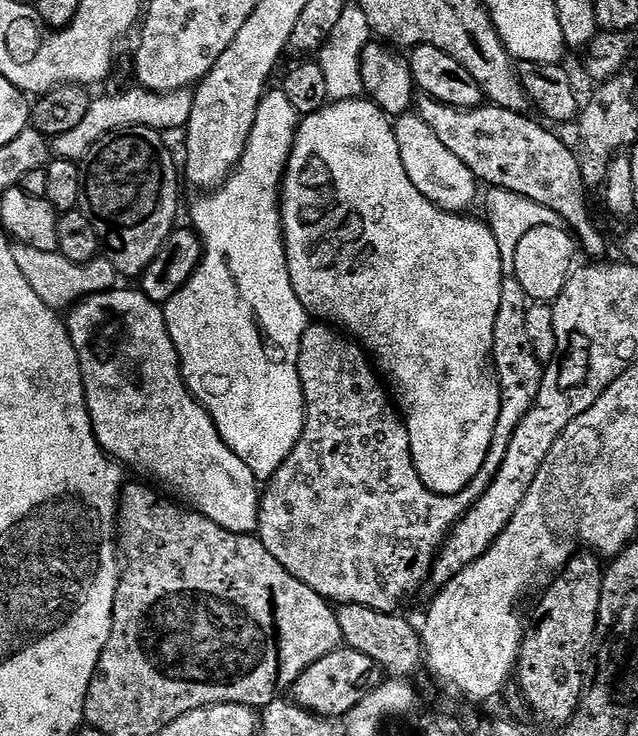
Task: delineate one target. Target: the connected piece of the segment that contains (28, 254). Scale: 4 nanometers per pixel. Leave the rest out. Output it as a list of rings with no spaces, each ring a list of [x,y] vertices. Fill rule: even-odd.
[[[17,243],[12,244],[12,253],[14,262],[18,262],[18,270],[22,270],[22,278],[26,278],[30,286],[34,286],[34,294],[38,294],[38,298],[42,298],[48,308],[71,309],[97,292],[113,291],[118,284],[118,273],[106,258],[91,260],[89,264],[75,264],[59,252],[43,252],[34,250],[34,246]]]

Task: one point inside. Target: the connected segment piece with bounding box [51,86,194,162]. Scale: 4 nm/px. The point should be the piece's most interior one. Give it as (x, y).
(165, 111)

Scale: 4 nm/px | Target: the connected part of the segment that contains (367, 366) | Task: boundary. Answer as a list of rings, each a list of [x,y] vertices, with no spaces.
[[[514,278],[505,279],[502,286],[502,302],[498,306],[498,318],[494,322],[492,362],[496,366],[496,377],[500,383],[500,413],[498,414],[498,422],[494,426],[493,444],[486,454],[486,462],[482,462],[482,470],[478,470],[478,474],[474,474],[472,481],[453,496],[440,496],[436,492],[431,492],[422,482],[422,478],[412,461],[410,438],[397,405],[390,399],[373,361],[369,359],[364,349],[355,339],[346,338],[343,331],[337,330],[327,322],[309,323],[307,330],[302,334],[302,342],[298,350],[298,378],[302,382],[302,390],[304,391],[304,429],[294,446],[294,450],[290,450],[290,458],[286,458],[286,462],[282,462],[282,466],[278,466],[276,473],[267,481],[268,488],[266,484],[263,489],[260,497],[258,526],[256,527],[262,546],[266,546],[266,550],[270,550],[270,554],[274,554],[274,558],[278,558],[278,562],[282,562],[286,571],[294,574],[294,578],[298,578],[298,582],[306,582],[306,586],[310,586],[310,590],[314,590],[325,600],[335,602],[337,605],[361,604],[379,612],[391,612],[393,614],[401,611],[400,603],[407,596],[414,595],[423,586],[424,580],[426,584],[440,545],[448,539],[448,533],[456,527],[456,523],[482,498],[482,494],[486,494],[490,482],[498,474],[498,466],[502,466],[502,458],[506,458],[507,444],[514,438],[522,418],[526,418],[526,414],[532,409],[538,398],[538,390],[544,377],[544,368],[542,361],[534,354],[534,346],[530,346],[530,338],[526,335],[526,314],[529,307],[530,301],[520,283]]]

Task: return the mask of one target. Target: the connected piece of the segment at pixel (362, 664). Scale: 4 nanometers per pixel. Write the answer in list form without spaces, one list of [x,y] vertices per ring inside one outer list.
[[[341,646],[338,651],[326,654],[326,658],[314,662],[314,666],[304,671],[290,692],[291,695],[296,695],[293,696],[295,703],[316,716],[343,718],[381,682],[382,669],[374,662],[374,658],[358,654],[358,650],[353,648]]]

